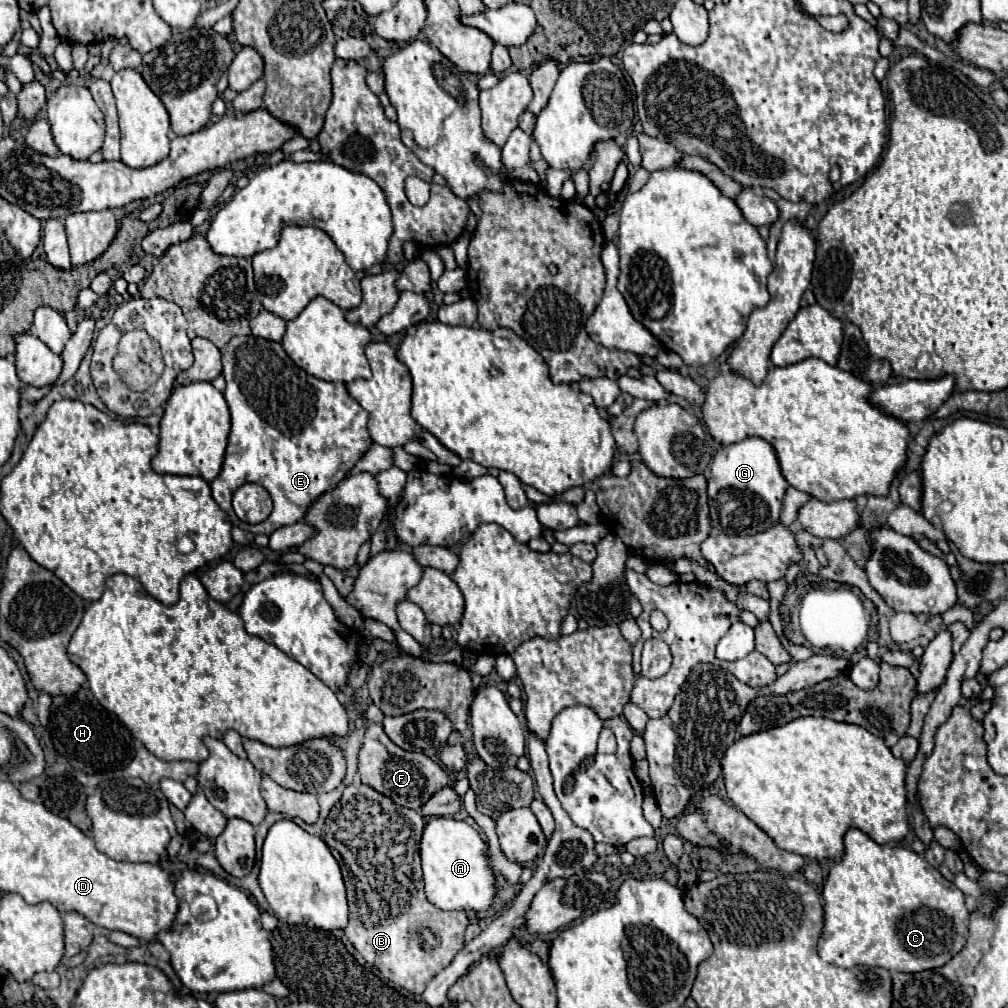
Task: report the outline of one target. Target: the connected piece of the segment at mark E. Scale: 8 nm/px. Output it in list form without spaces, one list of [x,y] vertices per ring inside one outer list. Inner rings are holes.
[[[254,335],[232,337],[220,349],[220,353],[222,353],[222,375],[226,379],[224,399],[228,401],[230,407],[232,429],[228,437],[222,471],[210,483],[212,497],[218,503],[218,507],[228,513],[230,523],[234,527],[240,527],[250,533],[270,535],[278,527],[298,523],[304,517],[308,505],[316,501],[324,491],[336,487],[336,483],[342,481],[346,473],[356,465],[356,461],[366,453],[370,443],[370,435],[366,429],[368,413],[348,395],[344,383],[322,381],[296,367],[292,359],[284,353],[280,343],[272,343],[268,339],[260,339]],[[244,483],[262,485],[274,501],[272,515],[258,525],[242,523],[232,511],[230,505],[232,495]]]

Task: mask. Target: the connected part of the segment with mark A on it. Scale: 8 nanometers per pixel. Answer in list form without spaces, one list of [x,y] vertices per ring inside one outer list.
[[[432,817],[420,841],[424,889],[430,903],[444,911],[486,911],[494,897],[494,873],[488,869],[482,835],[464,821],[452,817]]]

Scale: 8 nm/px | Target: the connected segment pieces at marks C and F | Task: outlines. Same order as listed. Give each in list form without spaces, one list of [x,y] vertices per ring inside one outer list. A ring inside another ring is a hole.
[[[848,829],[844,835],[844,855],[830,867],[822,889],[824,927],[818,939],[818,955],[838,967],[884,967],[888,971],[918,973],[942,967],[966,943],[968,909],[964,895],[940,875],[924,857],[904,847],[878,845],[860,829]]]
[[[366,721],[364,743],[360,745],[360,755],[358,755],[358,773],[362,783],[374,787],[382,795],[388,795],[398,805],[404,805],[416,811],[424,801],[428,801],[434,795],[436,789],[444,785],[452,785],[450,775],[438,763],[434,763],[424,753],[402,751],[398,745],[394,745],[388,739],[384,729],[372,721]]]

